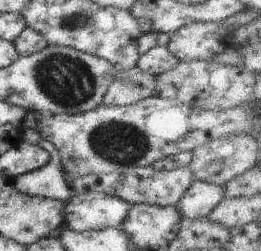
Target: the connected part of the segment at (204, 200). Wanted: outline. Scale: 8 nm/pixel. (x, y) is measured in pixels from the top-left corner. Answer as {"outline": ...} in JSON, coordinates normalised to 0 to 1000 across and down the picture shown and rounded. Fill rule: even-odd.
{"outline":[[[747,713],[670,817],[697,869],[751,876],[797,865],[820,825],[858,793],[858,765],[854,741]]]}

